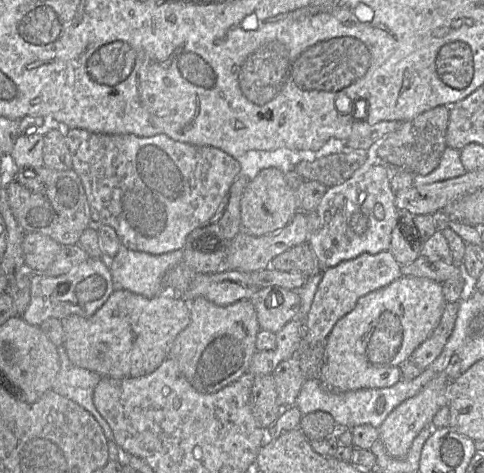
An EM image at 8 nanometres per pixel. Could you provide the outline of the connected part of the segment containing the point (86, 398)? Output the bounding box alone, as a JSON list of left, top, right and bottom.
[52,347,114,441]

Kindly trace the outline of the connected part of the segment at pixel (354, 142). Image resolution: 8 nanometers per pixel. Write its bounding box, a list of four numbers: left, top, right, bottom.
[345,106,405,151]

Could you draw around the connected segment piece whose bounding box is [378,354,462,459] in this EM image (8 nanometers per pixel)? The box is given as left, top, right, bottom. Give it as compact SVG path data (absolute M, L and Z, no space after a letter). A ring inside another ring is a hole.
M455 354L445 370L430 380L415 396L403 401L390 412L378 428L379 440L390 457L406 457L414 438L423 428L430 426L438 410L447 405L446 391L461 374L459 357Z

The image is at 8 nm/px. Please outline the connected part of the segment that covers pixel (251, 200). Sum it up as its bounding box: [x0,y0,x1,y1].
[240,168,299,236]

